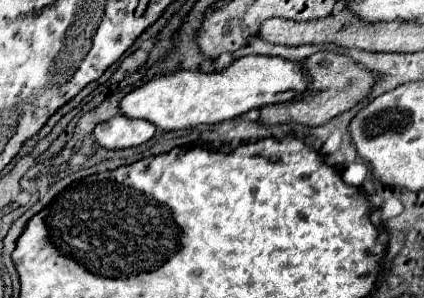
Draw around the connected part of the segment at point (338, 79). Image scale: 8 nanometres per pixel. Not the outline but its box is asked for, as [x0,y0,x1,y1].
[259,51,375,127]

